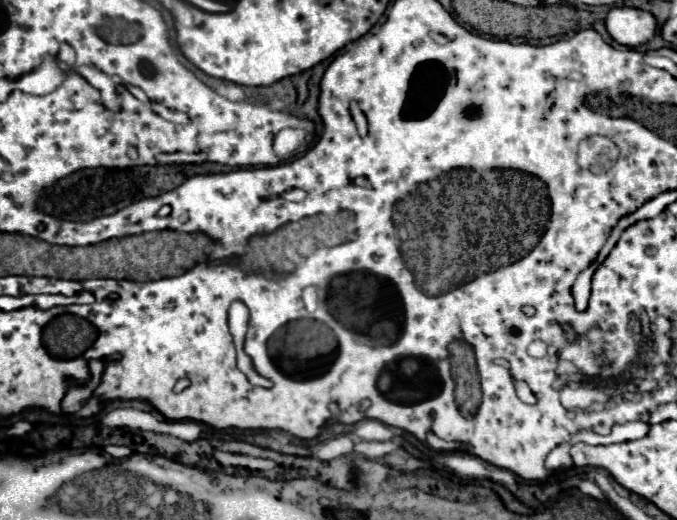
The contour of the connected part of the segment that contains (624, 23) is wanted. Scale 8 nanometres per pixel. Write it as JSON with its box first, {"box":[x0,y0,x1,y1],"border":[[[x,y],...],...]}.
{"box":[604,6,656,48],"border":[[[628,6],[610,8],[604,24],[612,40],[630,48],[646,44],[656,34],[656,18],[650,12]]]}

